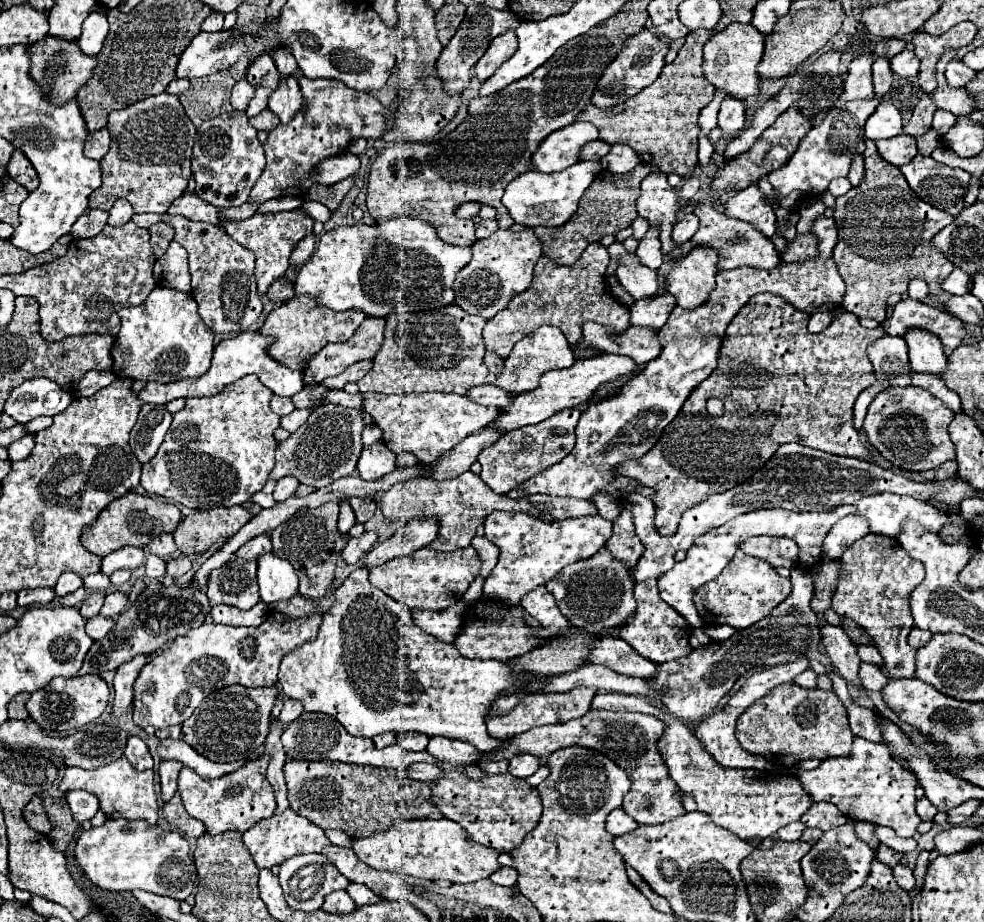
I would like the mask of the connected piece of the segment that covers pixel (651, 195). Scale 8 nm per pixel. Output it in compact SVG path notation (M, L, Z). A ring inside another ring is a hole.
M650 173L642 181L636 209L638 215L650 223L650 227L660 227L662 253L668 255L674 251L678 247L672 239L672 227L678 213L678 195L676 189L666 181L664 173Z

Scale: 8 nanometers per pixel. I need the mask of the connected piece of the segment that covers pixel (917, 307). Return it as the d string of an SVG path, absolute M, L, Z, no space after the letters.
M902 299L894 305L892 315L882 321L882 325L888 335L904 335L910 329L926 329L940 337L942 345L946 347L946 353L950 355L964 339L964 323L946 313L944 309L914 301L914 299Z

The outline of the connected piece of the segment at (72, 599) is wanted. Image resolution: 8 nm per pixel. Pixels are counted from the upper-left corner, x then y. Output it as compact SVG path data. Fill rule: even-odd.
M80 589L80 591L76 591L76 593L68 595L68 597L60 597L60 599L58 599L58 603L66 605L66 607L78 607L78 605L80 605L80 601L82 601L86 595L88 595L88 593L86 593L86 589Z

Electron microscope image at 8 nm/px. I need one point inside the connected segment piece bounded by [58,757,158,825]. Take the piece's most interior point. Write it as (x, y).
(122, 791)

